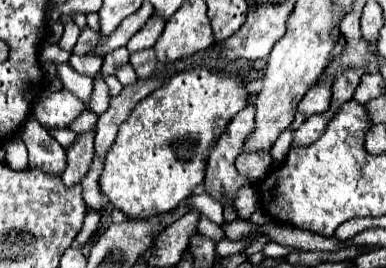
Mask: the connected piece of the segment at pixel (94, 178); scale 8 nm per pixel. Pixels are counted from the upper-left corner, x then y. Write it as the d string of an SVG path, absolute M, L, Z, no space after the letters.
M94 158L92 162L92 170L90 174L84 176L84 182L80 182L82 186L82 198L84 198L84 204L88 210L104 210L106 206L106 198L100 190L100 174L102 174L102 158Z

